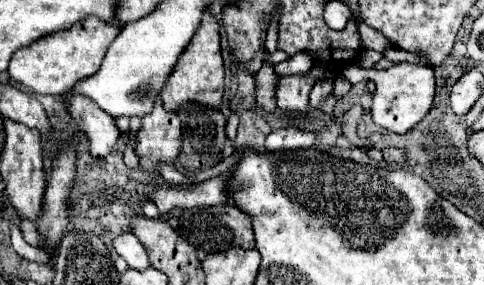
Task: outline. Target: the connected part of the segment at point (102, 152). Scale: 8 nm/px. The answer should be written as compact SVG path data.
M76 96L72 100L70 114L86 134L90 156L94 160L104 160L114 150L116 142L124 136L116 126L114 118L102 112L92 100Z

